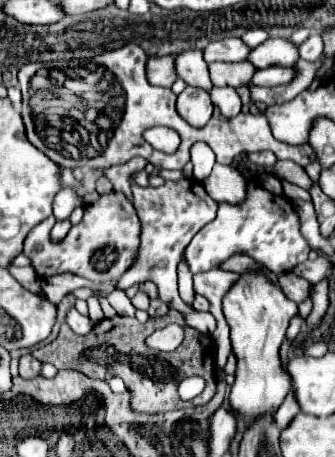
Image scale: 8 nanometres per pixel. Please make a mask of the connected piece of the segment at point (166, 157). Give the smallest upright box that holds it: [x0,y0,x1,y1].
[19,44,317,170]

